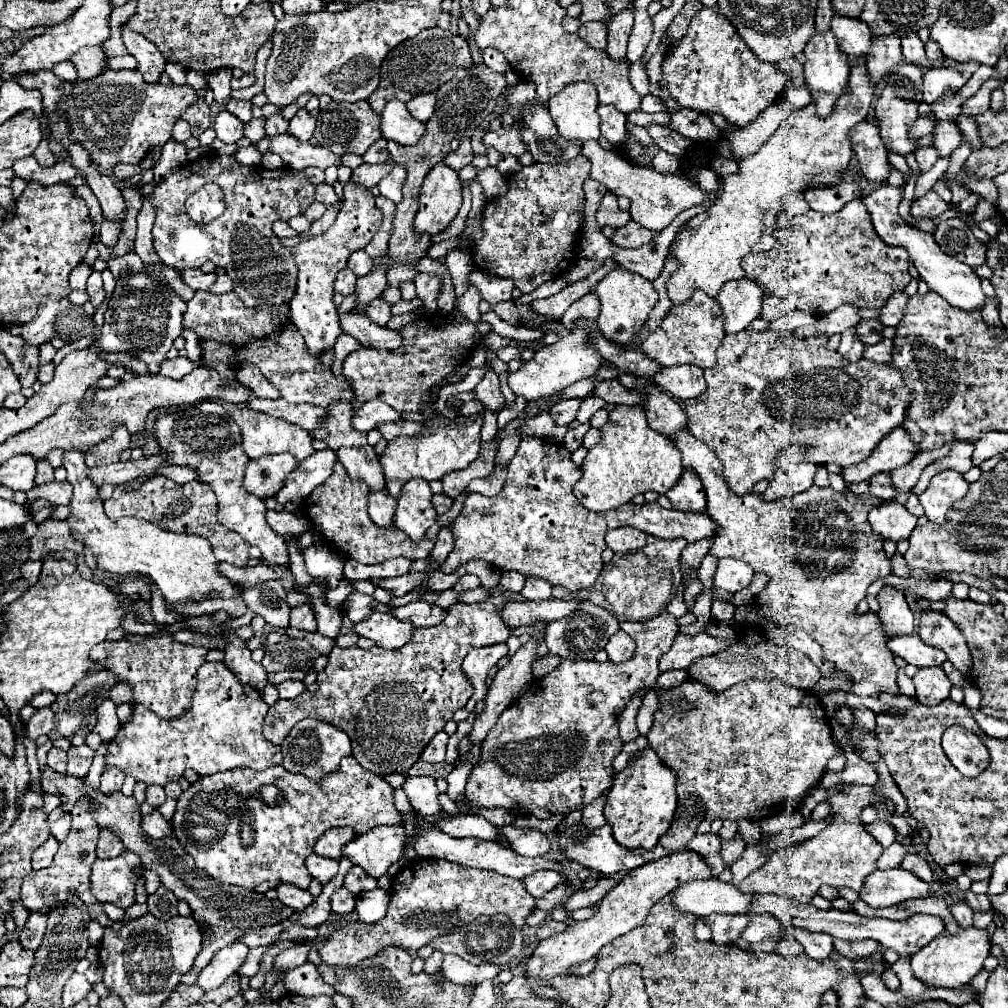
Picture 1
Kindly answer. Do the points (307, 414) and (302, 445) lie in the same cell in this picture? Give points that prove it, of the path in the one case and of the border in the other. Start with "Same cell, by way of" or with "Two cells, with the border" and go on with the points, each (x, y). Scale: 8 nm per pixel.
Two cells, with the border (244, 405), (248, 409), (252, 409), (253, 412), (267, 413), (269, 416), (285, 419), (310, 432)

